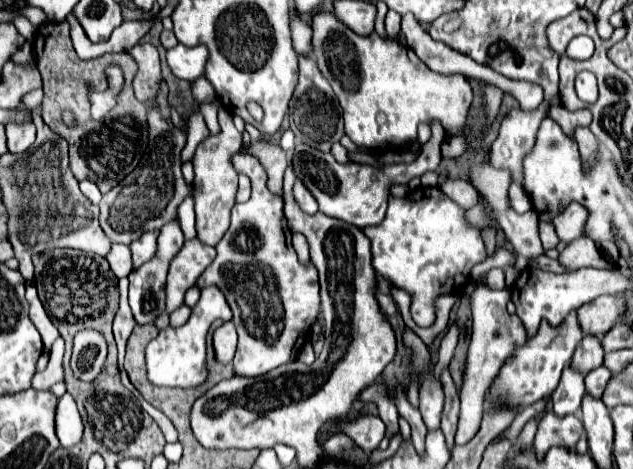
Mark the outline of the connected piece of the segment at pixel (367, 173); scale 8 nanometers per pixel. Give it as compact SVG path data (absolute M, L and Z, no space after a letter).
M431 122L431 140L422 146L419 158L411 164L391 164L383 168L373 168L369 164L339 164L331 154L325 154L307 144L297 144L295 154L291 158L291 166L295 176L309 188L315 196L319 210L325 216L333 216L337 220L345 220L357 228L379 224L385 218L389 188L393 182L407 184L415 177L421 177L425 172L435 171L441 162L440 146L445 138L445 130L441 122Z

